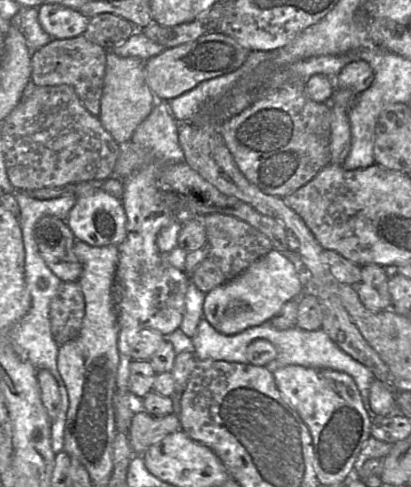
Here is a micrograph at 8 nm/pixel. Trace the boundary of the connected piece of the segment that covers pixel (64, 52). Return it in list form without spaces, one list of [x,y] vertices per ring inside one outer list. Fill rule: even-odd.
[[[84,35],[52,39],[31,55],[31,81],[36,87],[69,85],[93,116],[100,113],[100,100],[106,68],[106,49],[89,41]]]

